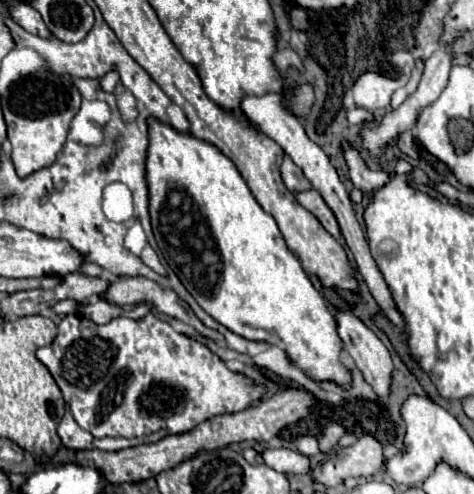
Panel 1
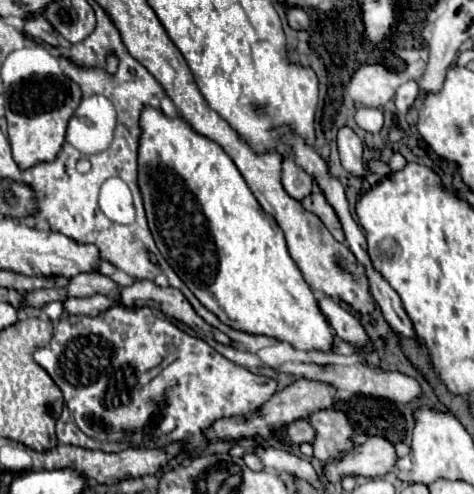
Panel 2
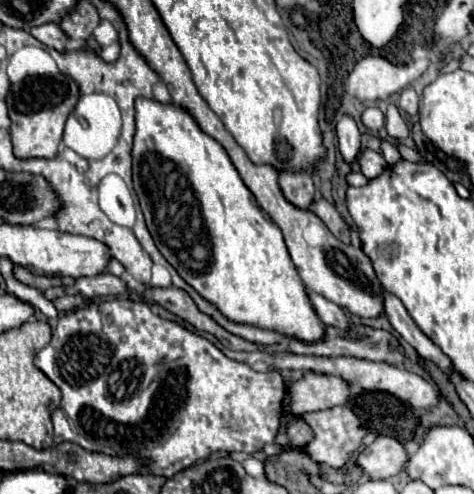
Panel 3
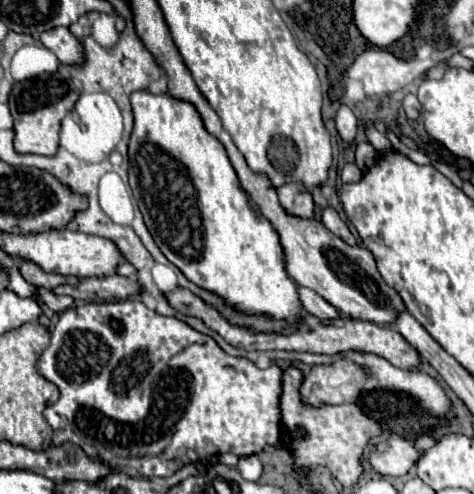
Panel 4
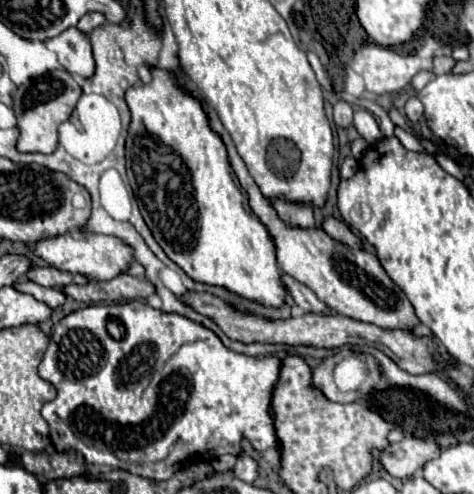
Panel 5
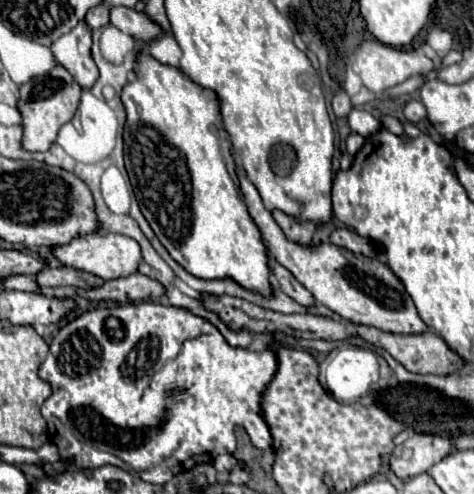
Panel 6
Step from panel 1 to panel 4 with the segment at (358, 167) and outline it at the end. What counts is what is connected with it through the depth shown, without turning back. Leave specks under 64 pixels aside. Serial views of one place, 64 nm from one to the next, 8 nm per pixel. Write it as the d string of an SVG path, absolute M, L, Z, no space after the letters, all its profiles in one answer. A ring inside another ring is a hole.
M342 104L338 108L338 112L336 112L336 128L338 128L338 132L340 132L340 136L344 138L346 144L350 144L354 140L354 134L356 134L356 128L358 128L358 120L356 120L354 112L346 104Z

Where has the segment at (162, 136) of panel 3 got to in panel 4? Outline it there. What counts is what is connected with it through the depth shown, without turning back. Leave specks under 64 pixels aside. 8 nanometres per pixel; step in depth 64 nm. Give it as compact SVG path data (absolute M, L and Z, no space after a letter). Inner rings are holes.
M150 90L132 92L130 104L134 110L134 130L128 142L130 188L154 242L164 256L178 266L188 280L222 296L230 306L242 312L268 314L270 318L298 316L302 308L296 284L288 278L284 268L280 240L268 220L258 216L252 208L222 142L204 128L194 104L170 94L152 94Z

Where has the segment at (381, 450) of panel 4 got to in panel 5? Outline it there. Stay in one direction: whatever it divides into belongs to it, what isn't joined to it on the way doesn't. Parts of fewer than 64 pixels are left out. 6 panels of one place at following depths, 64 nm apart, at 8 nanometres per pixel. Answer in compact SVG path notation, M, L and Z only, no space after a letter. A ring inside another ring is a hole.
M406 436L402 442L390 444L380 454L380 462L392 476L408 478L414 472L422 470L422 466L428 460L434 460L436 456L440 456L440 446L434 440ZM436 448L438 448L438 454L436 454Z

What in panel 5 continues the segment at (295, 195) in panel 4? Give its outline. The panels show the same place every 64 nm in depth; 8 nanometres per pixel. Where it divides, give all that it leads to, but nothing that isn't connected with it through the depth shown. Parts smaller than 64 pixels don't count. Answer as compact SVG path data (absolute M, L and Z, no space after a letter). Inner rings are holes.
M274 202L274 210L280 216L280 220L290 228L314 228L314 214L308 206Z

